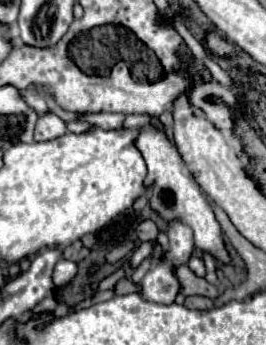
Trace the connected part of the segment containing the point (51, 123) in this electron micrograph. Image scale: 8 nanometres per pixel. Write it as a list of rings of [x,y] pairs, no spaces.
[[[43,114],[43,116],[37,118],[37,124],[35,124],[35,140],[37,142],[59,138],[65,132],[67,132],[67,126],[65,126],[65,122],[59,116]]]

